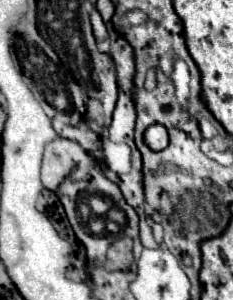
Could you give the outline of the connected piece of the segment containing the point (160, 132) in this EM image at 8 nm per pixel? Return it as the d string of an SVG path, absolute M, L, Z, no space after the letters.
M153 124L145 130L145 142L151 150L163 150L169 144L169 134L165 130L165 126L161 124Z

